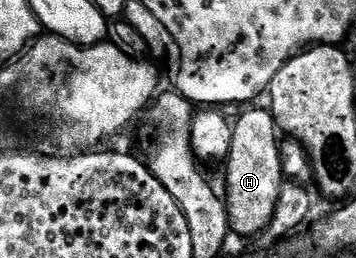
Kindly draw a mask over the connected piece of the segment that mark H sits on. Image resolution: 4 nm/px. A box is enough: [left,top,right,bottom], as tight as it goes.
[223,108,283,235]

